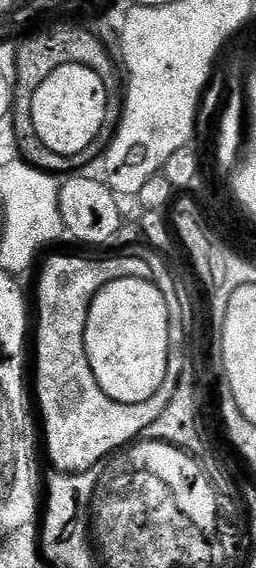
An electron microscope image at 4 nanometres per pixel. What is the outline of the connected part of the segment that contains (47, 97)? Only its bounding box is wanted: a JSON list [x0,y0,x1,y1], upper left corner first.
[32,64,110,156]

